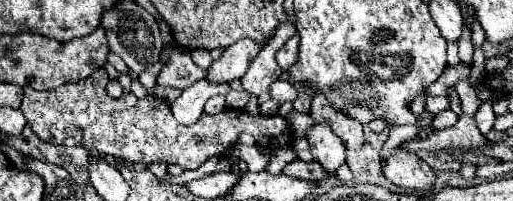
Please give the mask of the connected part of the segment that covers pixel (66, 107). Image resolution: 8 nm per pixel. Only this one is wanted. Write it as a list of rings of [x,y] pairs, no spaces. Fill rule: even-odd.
[[[99,70],[87,80],[63,84],[53,92],[55,98],[41,98],[41,92],[25,88],[21,112],[39,140],[63,146],[83,146],[91,152],[113,156],[129,166],[167,162],[179,164],[181,168],[199,168],[207,158],[227,154],[242,132],[252,135],[259,146],[293,150],[289,122],[281,116],[251,116],[245,110],[223,110],[215,116],[203,114],[195,124],[183,126],[173,118],[169,104],[155,96],[139,100],[127,94],[111,100],[105,94],[107,82],[107,72]]]

